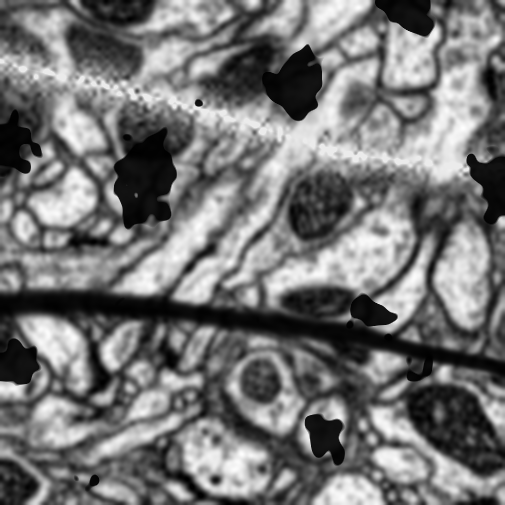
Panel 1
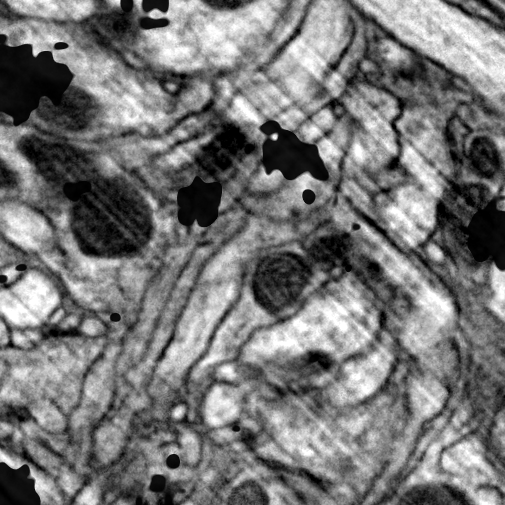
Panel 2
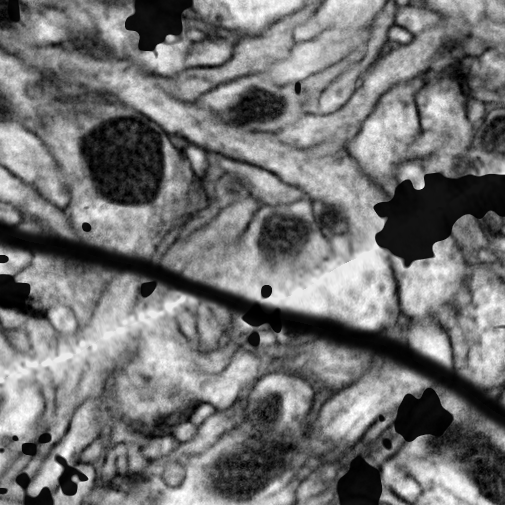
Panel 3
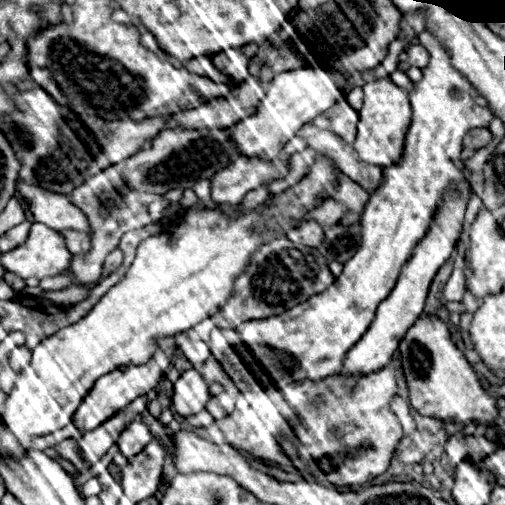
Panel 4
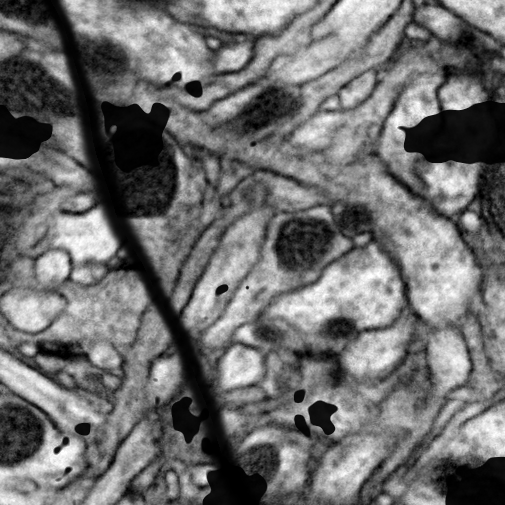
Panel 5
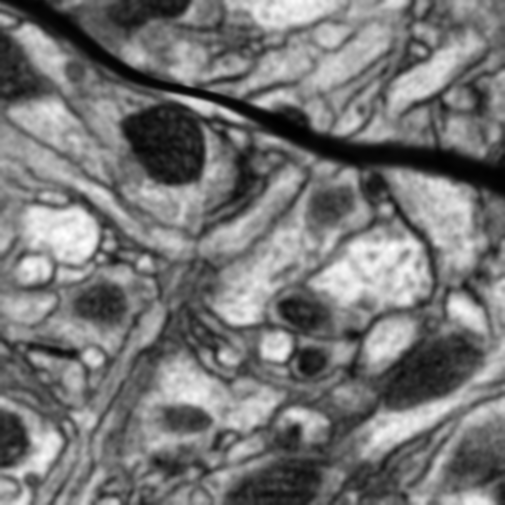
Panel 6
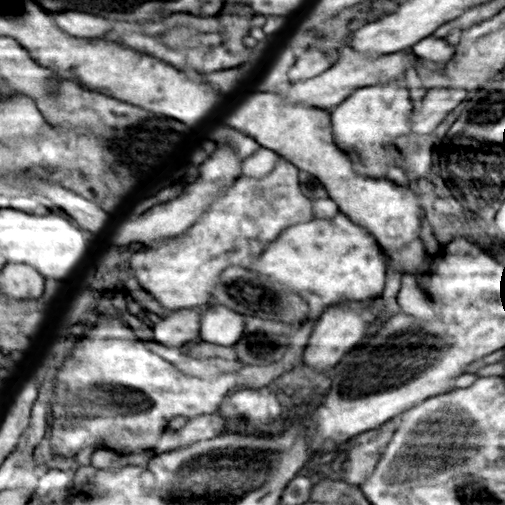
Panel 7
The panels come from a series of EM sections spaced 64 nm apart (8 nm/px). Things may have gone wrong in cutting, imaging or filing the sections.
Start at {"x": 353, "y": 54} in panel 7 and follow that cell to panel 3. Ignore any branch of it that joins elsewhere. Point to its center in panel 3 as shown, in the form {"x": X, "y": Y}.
{"x": 306, "y": 134}

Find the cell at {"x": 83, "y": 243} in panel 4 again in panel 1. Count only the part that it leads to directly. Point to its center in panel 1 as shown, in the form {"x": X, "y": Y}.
{"x": 103, "y": 167}

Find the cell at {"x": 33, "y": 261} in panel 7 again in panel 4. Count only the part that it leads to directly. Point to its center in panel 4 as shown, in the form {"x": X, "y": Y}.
{"x": 44, "y": 254}

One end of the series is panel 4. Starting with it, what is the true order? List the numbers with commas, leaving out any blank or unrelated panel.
4, 1, 2, 5, 3, 6, 7

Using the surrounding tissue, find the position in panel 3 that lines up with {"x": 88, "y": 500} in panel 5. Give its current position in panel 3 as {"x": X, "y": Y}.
{"x": 43, "y": 468}

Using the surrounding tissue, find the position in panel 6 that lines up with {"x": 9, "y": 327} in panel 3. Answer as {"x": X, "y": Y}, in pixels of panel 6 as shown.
{"x": 39, "y": 368}

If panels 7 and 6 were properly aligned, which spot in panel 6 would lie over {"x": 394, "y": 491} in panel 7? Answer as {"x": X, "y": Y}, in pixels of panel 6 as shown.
{"x": 442, "y": 501}

